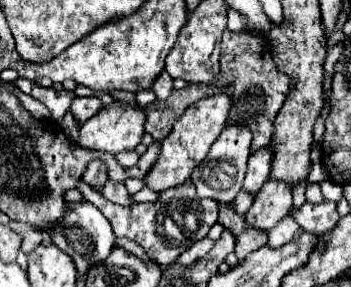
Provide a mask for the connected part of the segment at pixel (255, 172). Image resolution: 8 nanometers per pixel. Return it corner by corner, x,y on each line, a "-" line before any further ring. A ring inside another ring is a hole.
261,148
257,150
251,158
249,158
249,166
247,166
247,176
243,180
243,188
245,192
249,194
257,194
259,188
267,182
267,176
269,176
269,168
271,168
271,158
273,158
273,152
271,148

